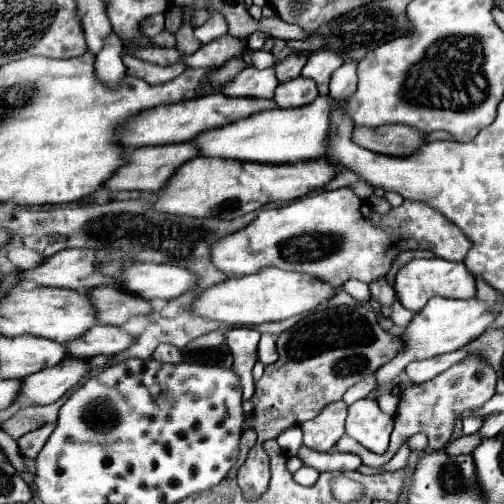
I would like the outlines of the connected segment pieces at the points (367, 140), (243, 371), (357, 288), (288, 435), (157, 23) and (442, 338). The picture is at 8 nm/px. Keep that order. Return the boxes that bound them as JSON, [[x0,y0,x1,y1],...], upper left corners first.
[[353,125,425,155],[227,327,261,399],[341,279,369,301],[277,427,301,455],[143,15,165,37],[376,297,495,384]]

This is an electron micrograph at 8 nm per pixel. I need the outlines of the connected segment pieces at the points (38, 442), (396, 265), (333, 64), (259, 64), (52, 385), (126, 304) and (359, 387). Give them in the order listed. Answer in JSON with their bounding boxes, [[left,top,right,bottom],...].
[[17,423,55,459],[387,251,433,285],[301,49,343,95],[253,51,277,69],[19,357,87,405],[87,287,153,325],[343,375,375,405]]

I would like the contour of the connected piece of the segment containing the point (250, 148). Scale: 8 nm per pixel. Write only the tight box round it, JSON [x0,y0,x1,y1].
[193,97,329,165]

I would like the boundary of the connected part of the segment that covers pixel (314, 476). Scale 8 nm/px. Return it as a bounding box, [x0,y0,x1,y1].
[293,467,319,487]

